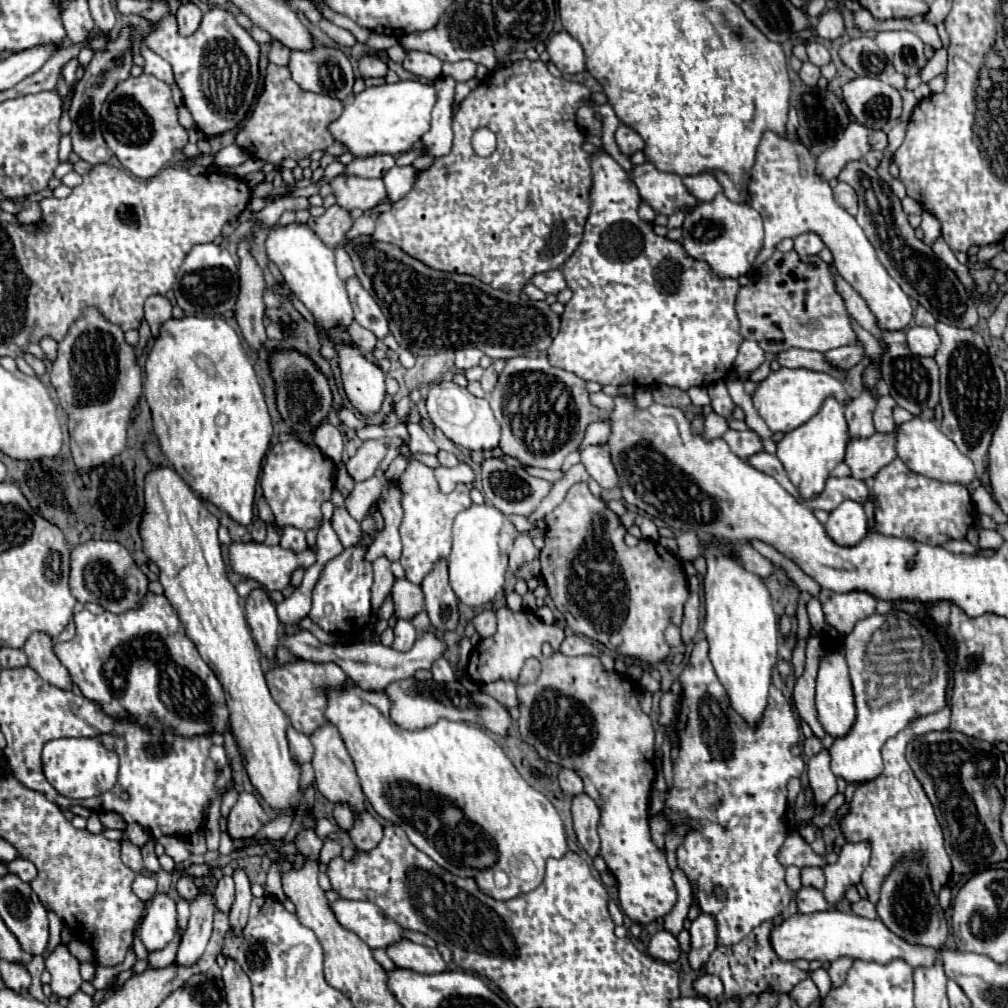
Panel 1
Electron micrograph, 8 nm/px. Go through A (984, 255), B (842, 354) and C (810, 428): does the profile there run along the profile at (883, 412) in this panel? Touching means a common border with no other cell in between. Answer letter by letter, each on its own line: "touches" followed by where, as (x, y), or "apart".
A: apart
B: apart
C: apart

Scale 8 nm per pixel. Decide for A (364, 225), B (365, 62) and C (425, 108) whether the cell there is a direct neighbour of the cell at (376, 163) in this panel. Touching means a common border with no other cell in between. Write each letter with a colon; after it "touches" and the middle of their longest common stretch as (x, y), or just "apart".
A: apart
B: apart
C: touches (375, 154)

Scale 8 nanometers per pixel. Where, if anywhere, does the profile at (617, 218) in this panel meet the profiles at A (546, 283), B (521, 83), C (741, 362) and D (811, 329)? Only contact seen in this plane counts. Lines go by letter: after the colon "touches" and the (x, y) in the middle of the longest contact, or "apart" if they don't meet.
A: touches (564, 277)
B: touches (587, 216)
C: touches (737, 354)
D: touches (738, 315)

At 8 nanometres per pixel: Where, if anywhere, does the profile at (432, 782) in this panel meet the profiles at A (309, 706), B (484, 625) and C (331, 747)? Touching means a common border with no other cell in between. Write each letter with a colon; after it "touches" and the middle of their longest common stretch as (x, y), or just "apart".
A: touches (326, 701)
B: apart
C: touches (350, 757)

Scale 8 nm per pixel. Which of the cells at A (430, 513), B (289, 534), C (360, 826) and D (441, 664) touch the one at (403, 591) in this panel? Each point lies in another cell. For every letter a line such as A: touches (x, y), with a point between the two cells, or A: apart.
A: touches (412, 582)
B: apart
C: apart
D: apart

